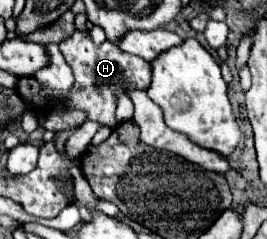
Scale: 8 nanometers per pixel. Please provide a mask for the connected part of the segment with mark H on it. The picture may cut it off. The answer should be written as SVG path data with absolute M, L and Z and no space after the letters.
M74 30L70 36L66 36L60 42L60 50L76 76L72 90L62 100L44 96L42 86L36 82L34 76L18 76L16 92L38 116L48 112L64 114L68 110L82 110L86 112L86 120L96 120L100 124L114 128L118 124L114 112L116 112L116 102L120 94L126 94L130 90L146 90L150 86L150 64L146 60L134 54L126 54L110 40L102 44L94 44L90 30Z

